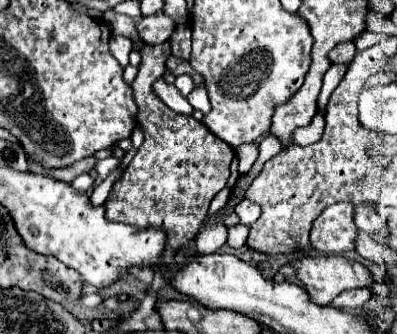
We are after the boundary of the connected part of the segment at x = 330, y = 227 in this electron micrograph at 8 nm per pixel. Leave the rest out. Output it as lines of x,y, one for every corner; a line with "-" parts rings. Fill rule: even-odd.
351,203
329,205
313,223
311,245
321,253
349,253
357,245
357,225

